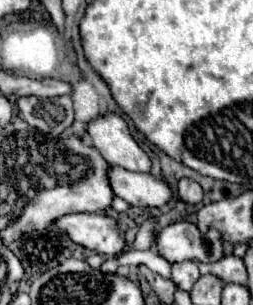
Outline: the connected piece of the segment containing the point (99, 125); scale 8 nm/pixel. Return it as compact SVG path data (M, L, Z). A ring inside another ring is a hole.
M107 112L99 116L97 120L89 122L89 136L93 138L93 146L101 152L101 156L111 164L111 166L121 166L131 172L149 172L151 170L151 160L149 156L137 146L137 142L131 138L129 128L123 118L119 118L113 112Z

